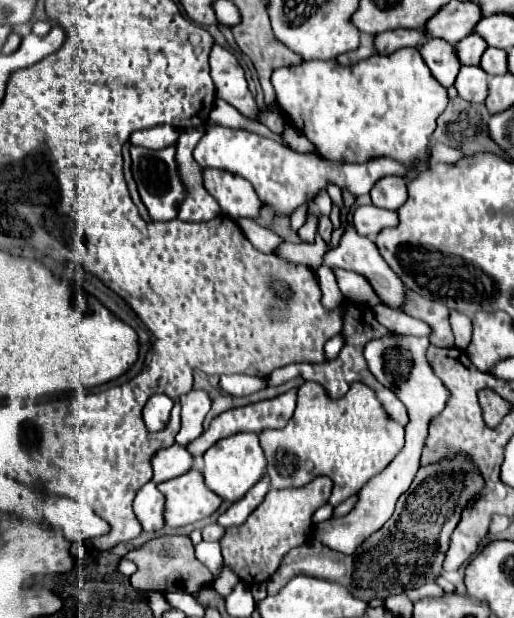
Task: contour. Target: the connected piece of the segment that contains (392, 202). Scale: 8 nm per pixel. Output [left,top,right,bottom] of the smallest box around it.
[371,177,407,209]

